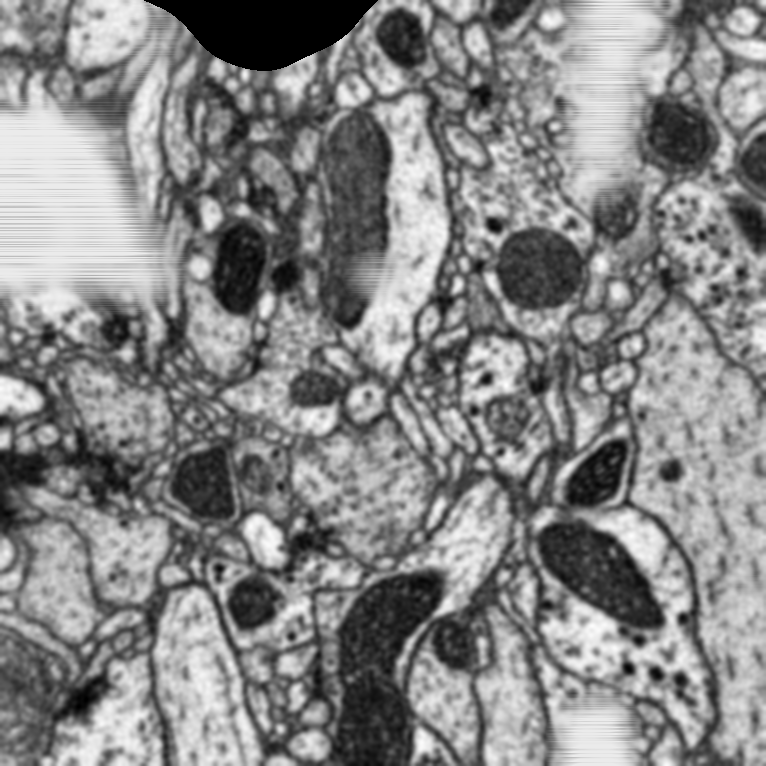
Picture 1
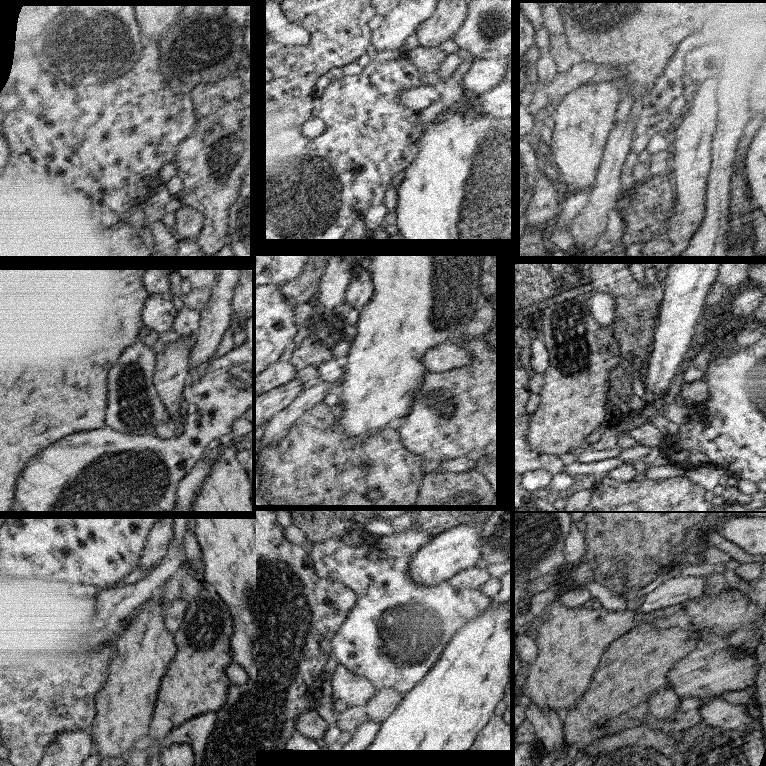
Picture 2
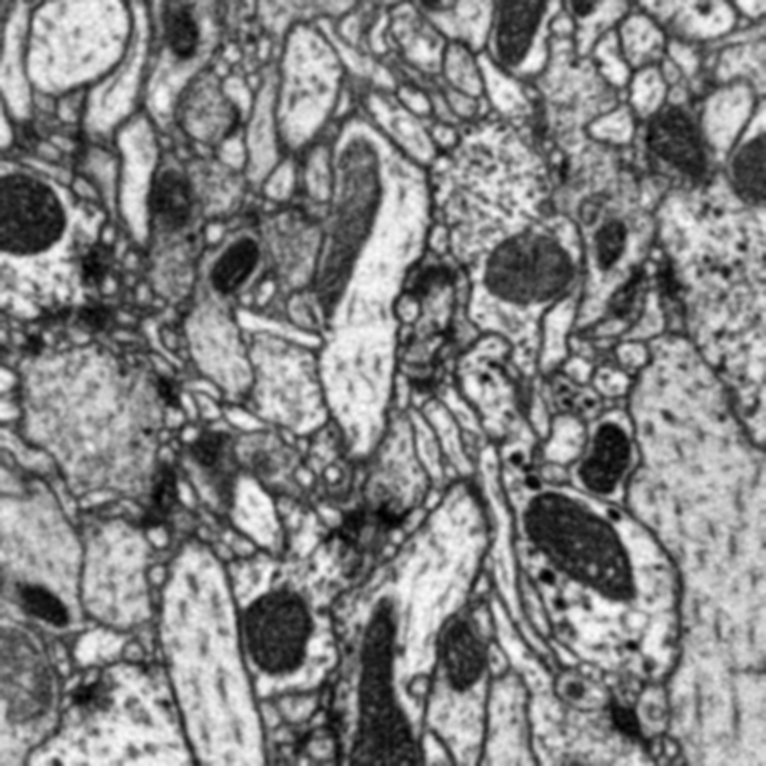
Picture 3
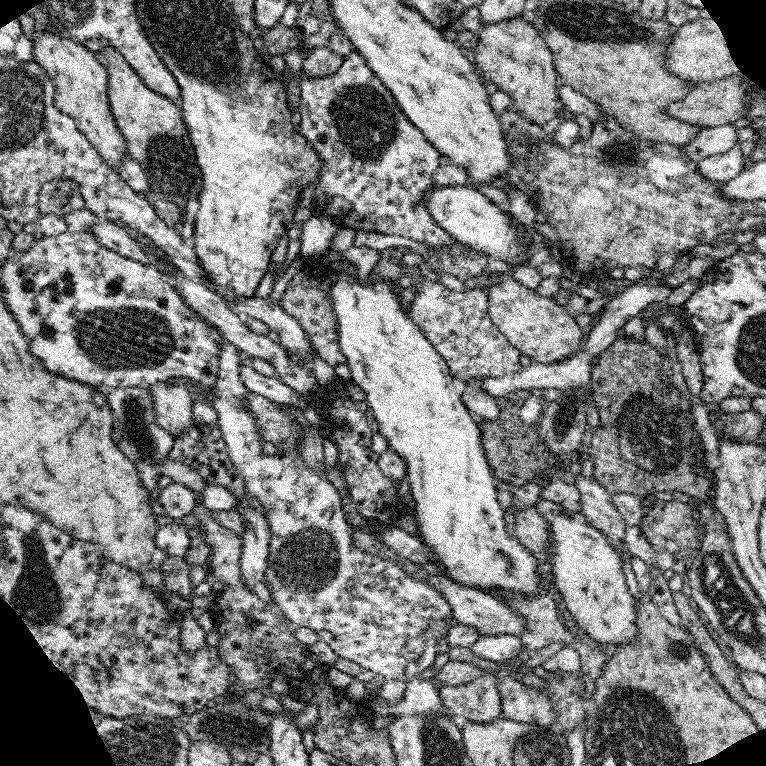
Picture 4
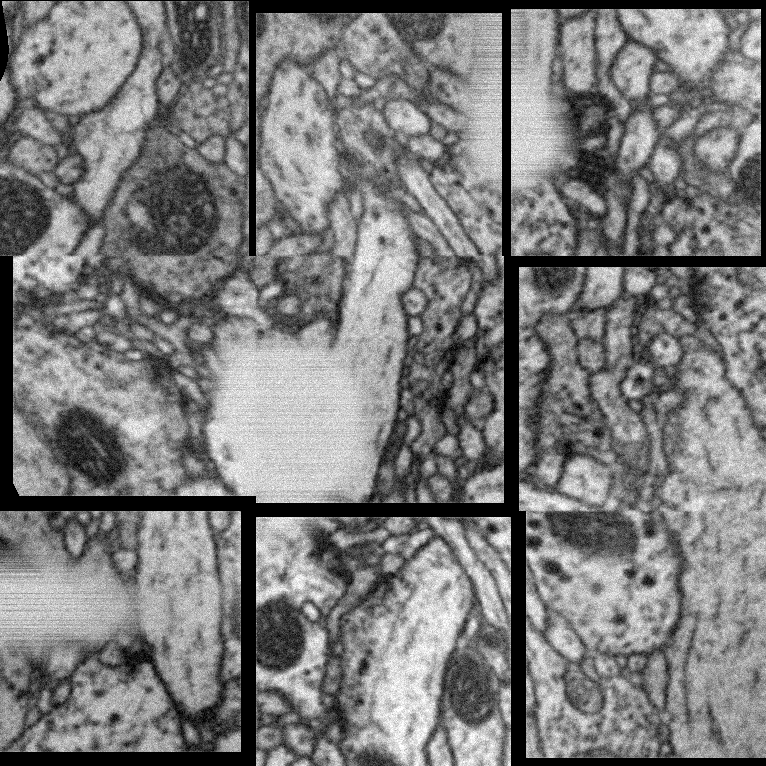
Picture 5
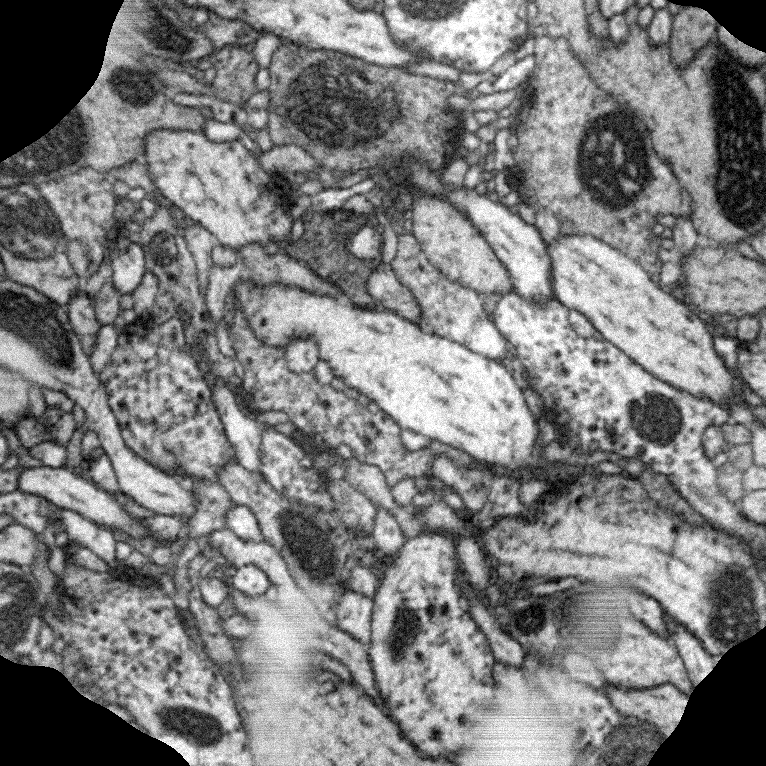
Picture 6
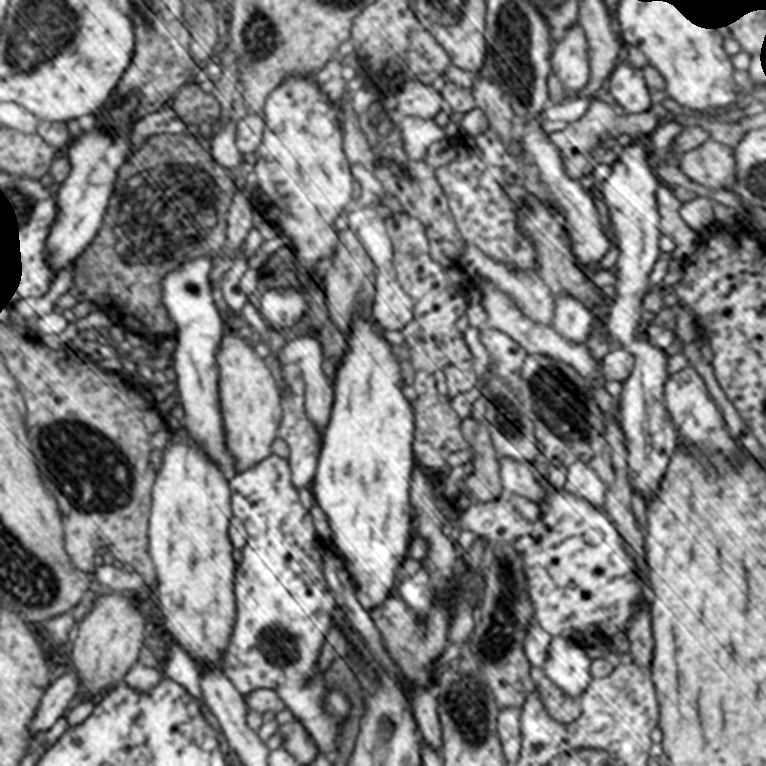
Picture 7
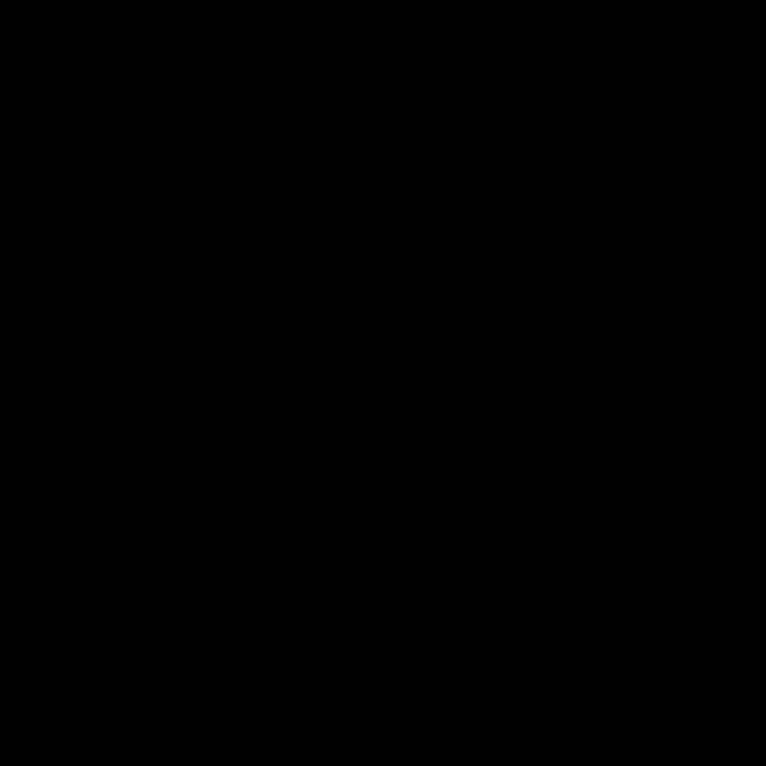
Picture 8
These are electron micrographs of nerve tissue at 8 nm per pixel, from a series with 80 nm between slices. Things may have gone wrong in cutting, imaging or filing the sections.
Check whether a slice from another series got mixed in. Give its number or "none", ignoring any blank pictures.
none

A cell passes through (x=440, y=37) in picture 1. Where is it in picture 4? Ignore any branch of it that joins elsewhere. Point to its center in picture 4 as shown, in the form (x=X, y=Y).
(x=478, y=699)

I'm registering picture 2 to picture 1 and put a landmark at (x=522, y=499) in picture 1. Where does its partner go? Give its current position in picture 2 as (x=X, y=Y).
(x=193, y=446)

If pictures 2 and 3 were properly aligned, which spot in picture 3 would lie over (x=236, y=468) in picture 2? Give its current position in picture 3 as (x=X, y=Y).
(x=463, y=474)

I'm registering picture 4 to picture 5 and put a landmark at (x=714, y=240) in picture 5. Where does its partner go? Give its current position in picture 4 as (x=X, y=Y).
(x=166, y=666)

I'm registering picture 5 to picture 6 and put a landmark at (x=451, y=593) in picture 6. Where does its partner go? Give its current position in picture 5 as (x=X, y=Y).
(x=504, y=553)

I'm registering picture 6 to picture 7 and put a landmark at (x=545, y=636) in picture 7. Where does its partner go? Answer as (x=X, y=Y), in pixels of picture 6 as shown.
(x=500, y=667)

